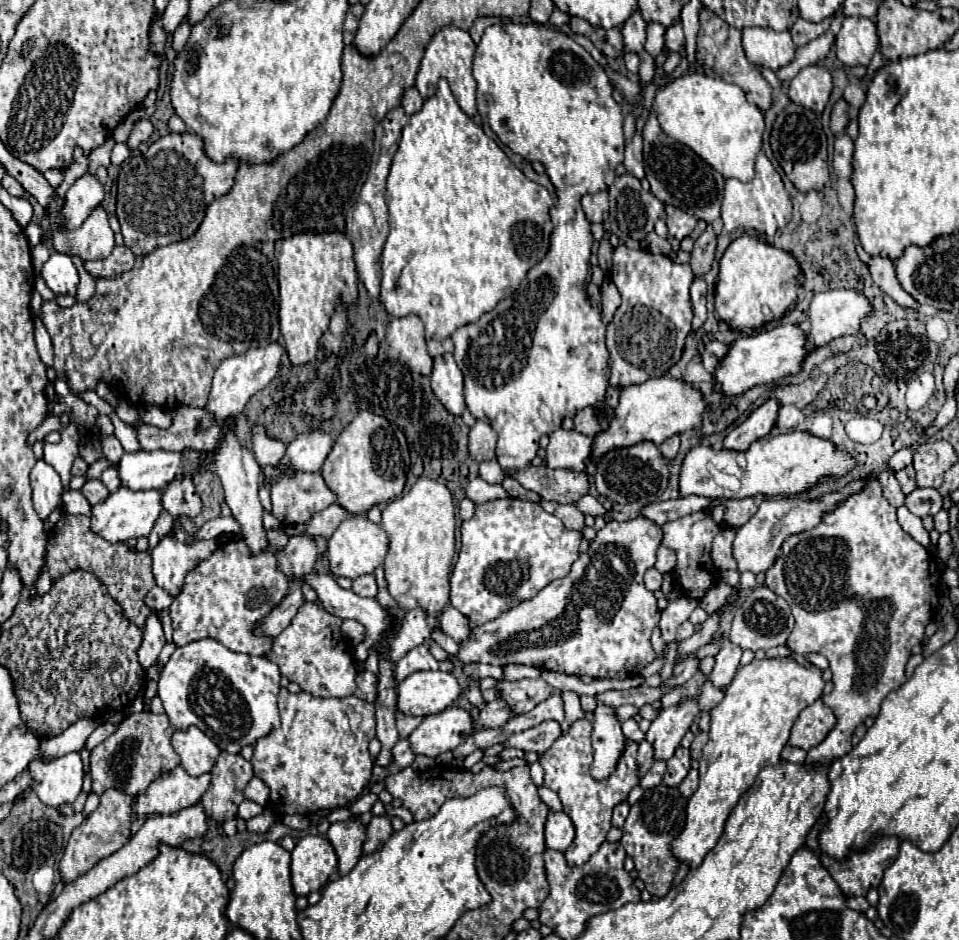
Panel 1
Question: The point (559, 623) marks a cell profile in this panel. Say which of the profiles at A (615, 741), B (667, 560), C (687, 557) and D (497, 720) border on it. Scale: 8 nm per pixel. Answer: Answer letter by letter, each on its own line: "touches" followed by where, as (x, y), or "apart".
A: apart
B: touches (655, 554)
C: touches (662, 534)
D: apart

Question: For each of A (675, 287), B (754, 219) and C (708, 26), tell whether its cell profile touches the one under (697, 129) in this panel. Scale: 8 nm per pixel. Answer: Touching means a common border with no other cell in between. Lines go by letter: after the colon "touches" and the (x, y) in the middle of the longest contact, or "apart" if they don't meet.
A: apart
B: touches (754, 175)
C: touches (741, 89)

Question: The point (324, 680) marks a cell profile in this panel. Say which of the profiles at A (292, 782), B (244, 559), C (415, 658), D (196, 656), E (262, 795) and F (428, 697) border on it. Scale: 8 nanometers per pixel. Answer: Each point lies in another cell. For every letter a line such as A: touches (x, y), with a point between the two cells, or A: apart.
A: touches (326, 697)
B: touches (272, 647)
C: apart
D: touches (275, 663)
E: apart
F: apart

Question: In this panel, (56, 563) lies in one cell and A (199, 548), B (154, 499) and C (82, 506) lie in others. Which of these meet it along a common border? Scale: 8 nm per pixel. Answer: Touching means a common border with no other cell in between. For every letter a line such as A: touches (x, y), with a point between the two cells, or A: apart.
A: touches (151, 567)
B: touches (101, 536)
C: touches (75, 514)

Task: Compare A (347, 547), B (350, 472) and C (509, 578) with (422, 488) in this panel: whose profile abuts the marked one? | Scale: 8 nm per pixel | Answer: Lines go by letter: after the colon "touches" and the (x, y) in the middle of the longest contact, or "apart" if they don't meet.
A: touches (387, 543)
B: touches (394, 498)
C: touches (449, 585)

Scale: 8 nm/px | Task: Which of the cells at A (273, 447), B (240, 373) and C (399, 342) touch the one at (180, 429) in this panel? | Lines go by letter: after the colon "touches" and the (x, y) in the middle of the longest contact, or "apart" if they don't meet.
A: touches (254, 458)
B: touches (217, 418)
C: apart

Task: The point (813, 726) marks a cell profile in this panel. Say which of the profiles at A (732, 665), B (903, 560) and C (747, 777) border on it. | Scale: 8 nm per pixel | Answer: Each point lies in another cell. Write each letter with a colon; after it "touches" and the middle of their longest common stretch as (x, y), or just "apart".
A: apart
B: touches (832, 727)
C: touches (798, 717)

